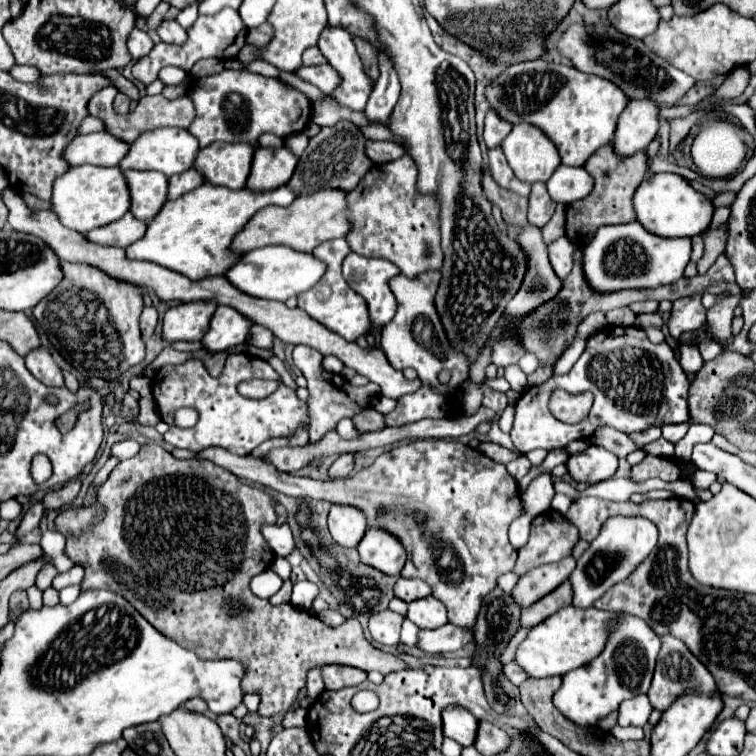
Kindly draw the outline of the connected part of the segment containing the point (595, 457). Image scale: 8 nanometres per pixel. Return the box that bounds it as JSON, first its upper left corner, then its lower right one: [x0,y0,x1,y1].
[566,444,618,484]

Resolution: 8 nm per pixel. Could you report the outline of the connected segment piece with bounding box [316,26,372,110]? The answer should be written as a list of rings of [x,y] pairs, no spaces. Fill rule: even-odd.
[[[326,26],[316,46],[320,48],[328,64],[334,66],[344,78],[340,90],[334,90],[332,96],[336,96],[342,106],[348,106],[352,110],[364,110],[372,92],[372,82],[368,82],[368,76],[362,70],[362,62],[348,30]]]

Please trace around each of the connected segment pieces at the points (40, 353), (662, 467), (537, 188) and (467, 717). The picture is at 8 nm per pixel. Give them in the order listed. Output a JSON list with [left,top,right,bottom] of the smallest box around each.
[[24,346,64,386],[632,456,680,482],[528,182,556,226],[442,706,476,746]]

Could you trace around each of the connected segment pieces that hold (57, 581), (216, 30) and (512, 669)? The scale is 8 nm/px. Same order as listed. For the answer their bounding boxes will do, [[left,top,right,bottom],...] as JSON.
[[52,566,84,590],[132,8,246,86],[504,660,528,684]]

